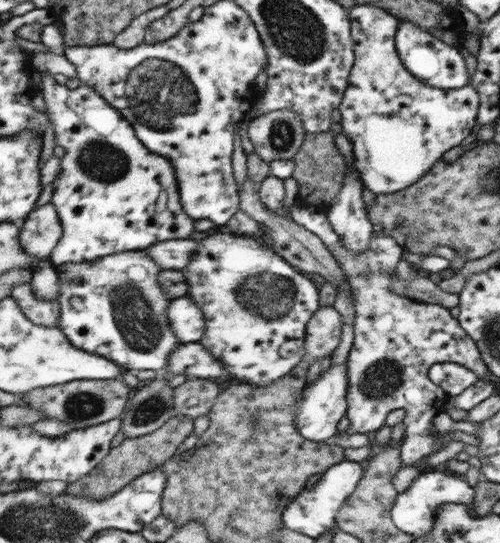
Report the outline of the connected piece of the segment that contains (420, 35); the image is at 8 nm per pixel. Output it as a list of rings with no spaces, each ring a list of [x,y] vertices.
[[[402,21],[395,35],[395,48],[404,67],[422,83],[443,90],[460,89],[469,85],[466,62],[460,49],[448,43],[445,38],[438,39],[415,23]]]

